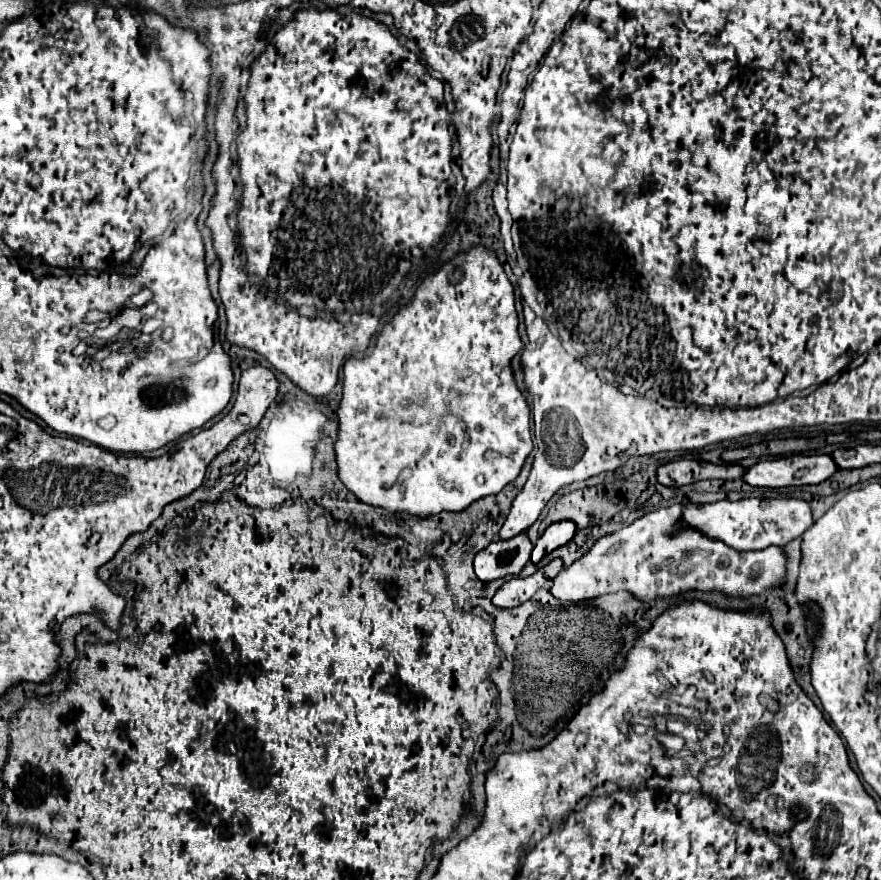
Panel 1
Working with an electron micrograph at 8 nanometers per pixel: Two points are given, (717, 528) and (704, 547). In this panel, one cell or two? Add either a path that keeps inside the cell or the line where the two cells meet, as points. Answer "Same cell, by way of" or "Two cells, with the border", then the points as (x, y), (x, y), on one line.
Two cells, with the border (684, 527), (695, 529), (695, 531), (699, 531), (699, 533), (705, 534), (707, 537), (725, 542), (734, 550), (748, 551), (768, 548)

